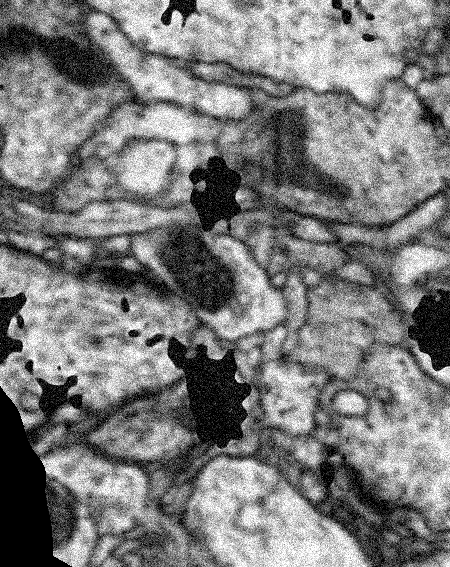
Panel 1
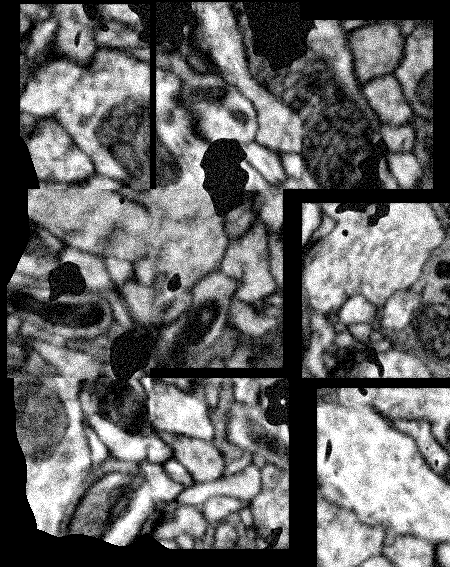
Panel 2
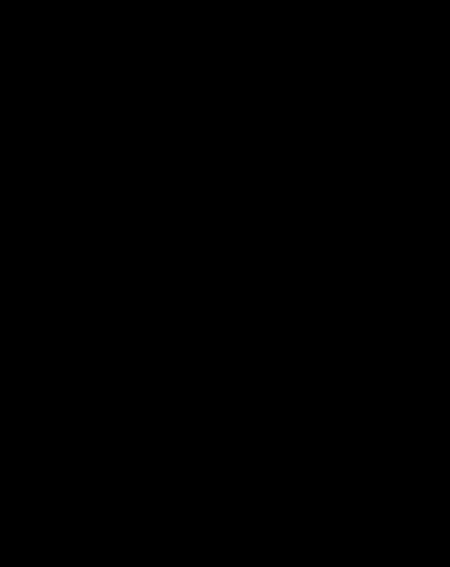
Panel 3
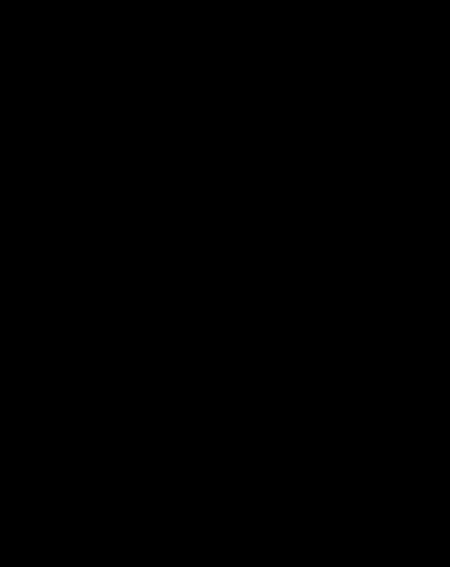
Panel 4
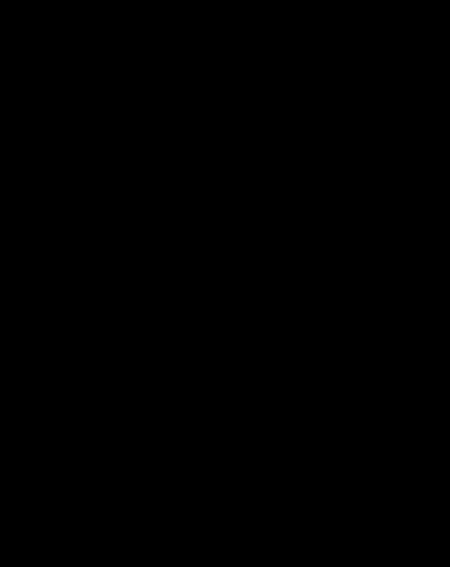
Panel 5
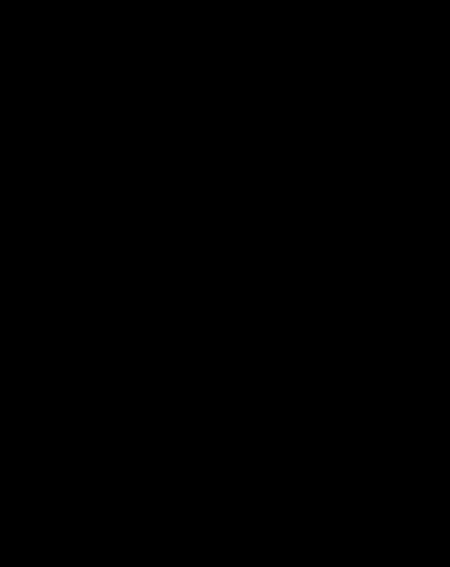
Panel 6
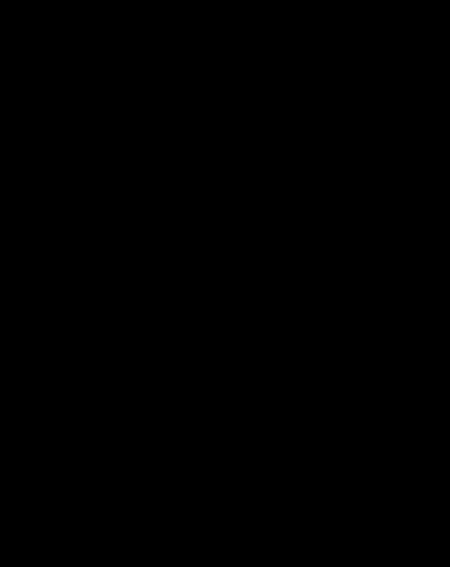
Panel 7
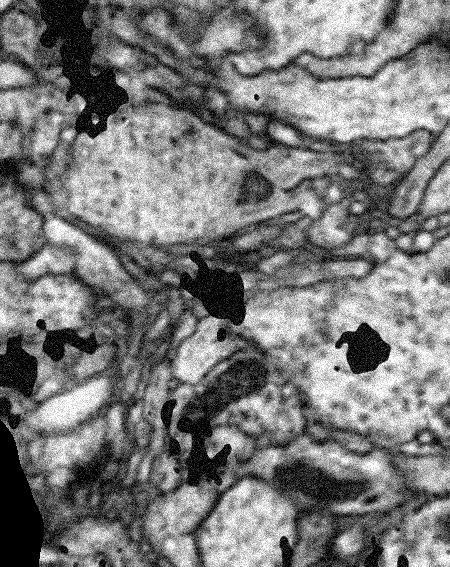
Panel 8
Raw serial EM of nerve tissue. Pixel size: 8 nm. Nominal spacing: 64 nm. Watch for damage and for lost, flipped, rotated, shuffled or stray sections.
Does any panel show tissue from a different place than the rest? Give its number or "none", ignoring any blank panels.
2

